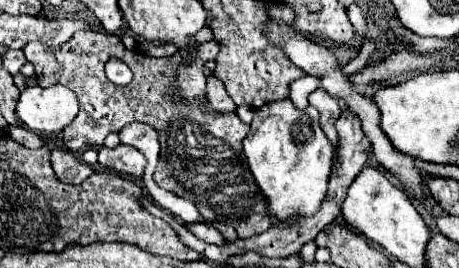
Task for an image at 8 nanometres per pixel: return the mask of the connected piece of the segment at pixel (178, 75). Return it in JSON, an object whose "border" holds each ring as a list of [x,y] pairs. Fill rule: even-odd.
{"border":[[[77,31],[57,49],[29,43],[23,53],[33,63],[41,87],[59,83],[75,91],[79,99],[79,115],[63,131],[63,143],[69,151],[77,153],[87,145],[101,147],[111,131],[121,131],[127,123],[149,123],[161,135],[161,155],[153,175],[159,187],[191,199],[205,219],[235,227],[239,239],[259,235],[273,225],[267,215],[265,197],[253,183],[241,145],[249,133],[249,125],[241,123],[235,113],[211,115],[205,109],[207,79],[203,67],[219,53],[215,37],[193,47],[191,57],[187,57],[189,49],[181,49],[171,57],[151,57],[141,49],[125,49],[117,35],[97,31]],[[109,59],[123,59],[129,65],[133,71],[129,85],[115,85],[107,79],[105,63]]]}

